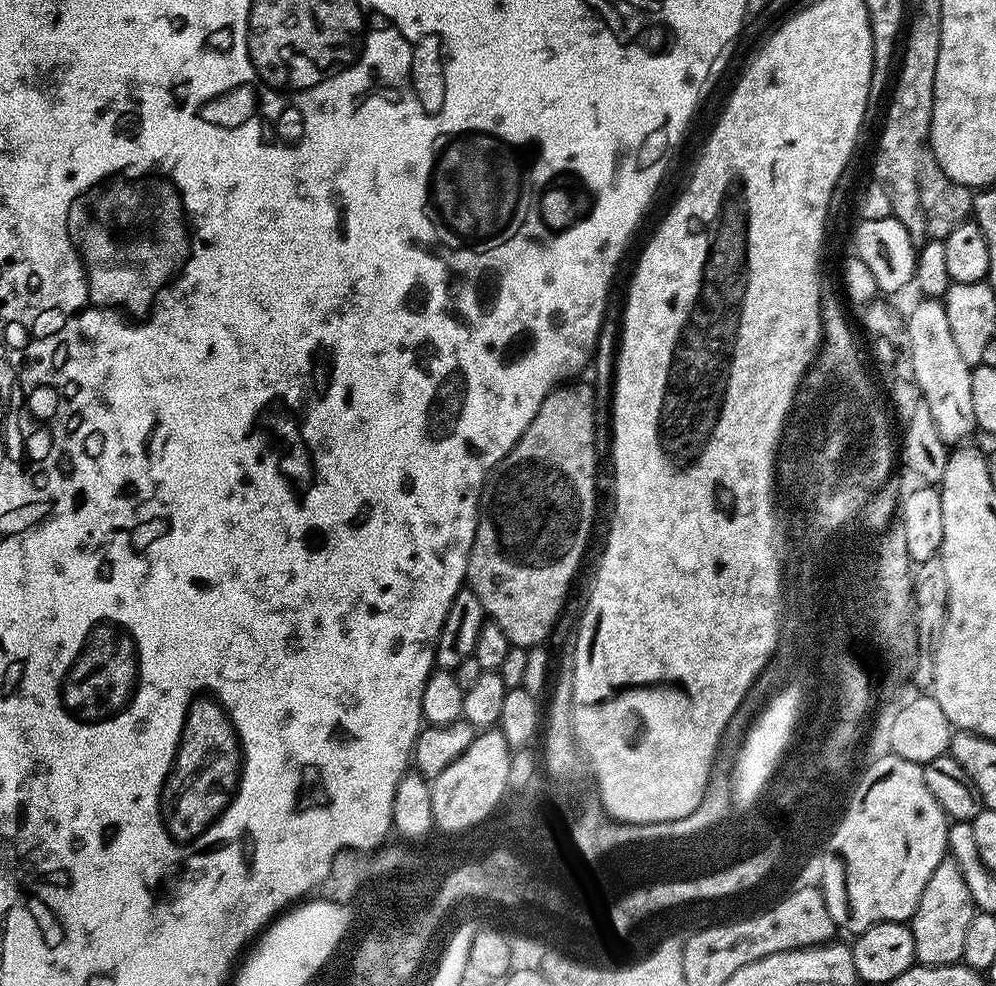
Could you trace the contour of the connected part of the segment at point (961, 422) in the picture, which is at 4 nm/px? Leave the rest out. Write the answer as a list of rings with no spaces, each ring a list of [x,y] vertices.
[[[920,298],[913,306],[912,313],[908,312],[906,319],[910,336],[911,357],[914,362],[914,384],[920,387],[920,392],[924,395],[923,407],[930,410],[930,418],[938,430],[938,434],[948,446],[956,446],[967,438],[971,432],[977,431],[974,422],[974,406],[970,406],[970,374],[972,369],[962,362],[962,357],[958,351],[957,344],[950,334],[950,321],[946,318],[946,310],[943,303],[936,298]]]

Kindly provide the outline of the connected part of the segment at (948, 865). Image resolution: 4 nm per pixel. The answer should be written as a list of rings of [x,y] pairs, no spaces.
[[[944,859],[938,870],[930,874],[930,882],[926,882],[926,890],[922,890],[922,898],[910,921],[916,960],[920,964],[931,965],[957,963],[966,939],[966,926],[970,926],[973,914],[974,905],[970,890],[966,890],[962,870],[958,870],[952,859]]]

